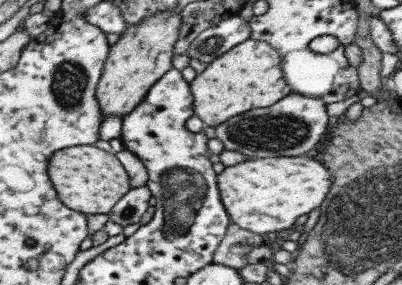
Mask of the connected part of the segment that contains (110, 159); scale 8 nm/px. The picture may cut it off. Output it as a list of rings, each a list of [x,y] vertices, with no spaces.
[[[70,146],[57,150],[48,159],[48,177],[60,202],[81,214],[108,214],[130,190],[124,167],[110,152],[95,146]]]

